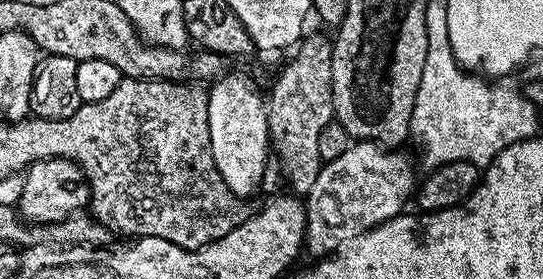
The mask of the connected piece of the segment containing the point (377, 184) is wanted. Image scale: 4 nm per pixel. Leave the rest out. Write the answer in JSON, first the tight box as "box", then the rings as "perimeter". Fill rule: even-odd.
{"box":[304,141,415,257],"perimeter":[[[357,141],[343,157],[322,166],[304,200],[305,247],[313,257],[340,252],[346,243],[406,210],[405,202],[410,202],[415,191],[415,179],[413,183],[413,167],[402,151]]]}

